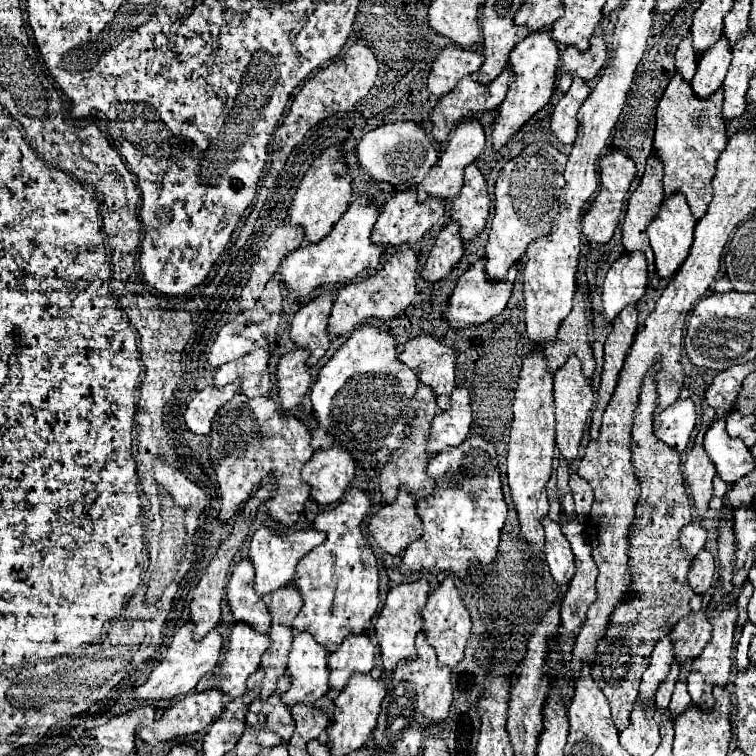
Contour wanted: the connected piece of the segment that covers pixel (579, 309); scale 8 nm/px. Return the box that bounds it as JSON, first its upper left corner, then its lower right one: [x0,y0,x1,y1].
[544,293,594,379]

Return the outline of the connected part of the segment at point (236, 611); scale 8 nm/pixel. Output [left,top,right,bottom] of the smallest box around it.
[228,557,270,633]

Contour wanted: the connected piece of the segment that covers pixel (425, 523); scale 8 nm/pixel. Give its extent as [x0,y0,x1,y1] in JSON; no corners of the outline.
[400,435,508,579]

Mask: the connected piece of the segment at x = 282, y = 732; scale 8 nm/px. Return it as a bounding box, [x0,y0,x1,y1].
[246,675,294,741]

